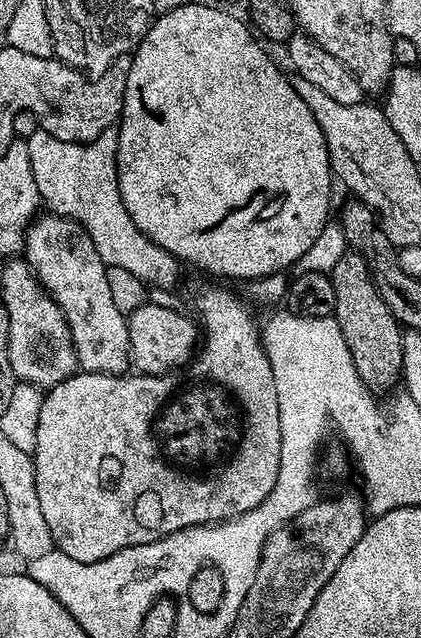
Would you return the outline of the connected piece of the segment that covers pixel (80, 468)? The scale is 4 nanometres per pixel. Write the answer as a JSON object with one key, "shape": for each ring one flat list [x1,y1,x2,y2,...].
{"shape":[[221,287,205,291,197,299,201,310,200,326,203,338,195,358,184,369,163,375,90,375,75,373,67,381,48,388,45,400,39,409,39,437,35,437,33,468,35,469,35,493,39,493,39,506,51,529,53,546,67,553,75,561,90,563,103,561,111,553,119,553,135,545,147,545,159,541,179,529,202,527,204,523,222,523,225,519,236,519,238,515,255,509,275,489,275,479,279,477,279,396,275,393,275,376,271,374,271,361,267,361,265,344,261,342,259,323,253,320,250,304,243,301,240,294,232,295]]}

